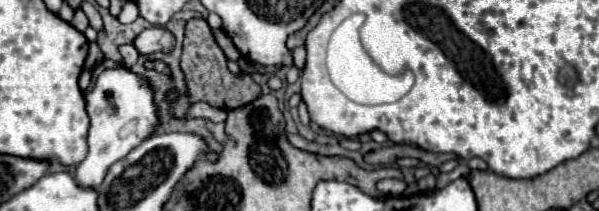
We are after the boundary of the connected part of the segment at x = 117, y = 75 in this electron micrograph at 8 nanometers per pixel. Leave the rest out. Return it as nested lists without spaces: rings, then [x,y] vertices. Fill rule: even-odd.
[[[126,68],[104,70],[96,78],[92,91],[85,94],[85,102],[86,111],[90,114],[90,150],[88,156],[76,166],[76,182],[84,188],[96,190],[102,184],[106,170],[154,132],[158,124],[158,114],[156,106],[152,104],[152,90],[144,84],[144,80],[138,74]],[[110,102],[116,104],[116,114],[106,112],[106,106],[109,106]]]

